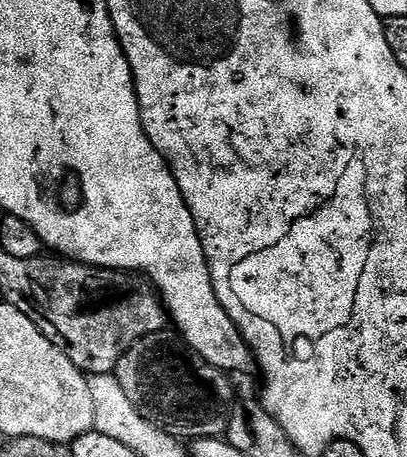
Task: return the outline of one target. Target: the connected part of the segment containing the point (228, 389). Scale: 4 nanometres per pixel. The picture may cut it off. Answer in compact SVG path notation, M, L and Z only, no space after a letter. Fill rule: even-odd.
M172 329L142 337L134 346L129 347L128 352L118 361L114 372L118 385L122 385L134 409L138 409L138 413L142 413L146 421L150 421L167 435L175 435L181 441L215 439L223 436L228 429L228 410L234 402L232 383L228 380L231 378L217 367L209 367L200 361L196 361L193 367L184 368L184 351L186 352L186 344L183 338Z

